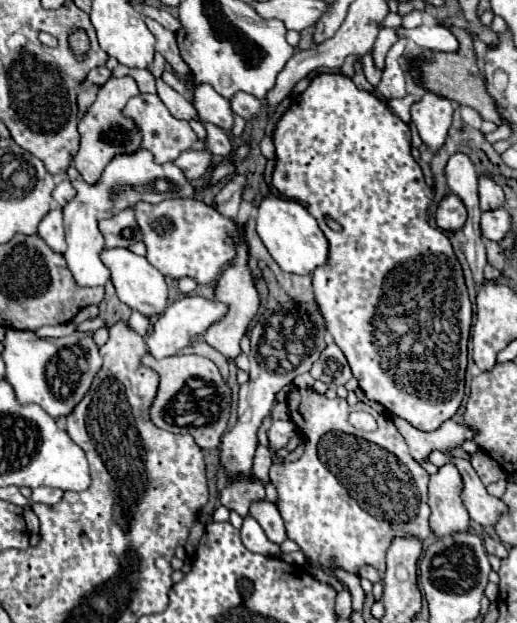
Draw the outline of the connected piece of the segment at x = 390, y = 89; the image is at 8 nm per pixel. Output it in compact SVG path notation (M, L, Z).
M399 38L391 50L387 52L387 58L385 58L385 70L383 70L383 78L375 90L375 94L381 98L381 100L391 100L391 98L403 98L407 96L405 92L405 70L401 66L401 58L403 58L403 52L405 52L405 38Z

